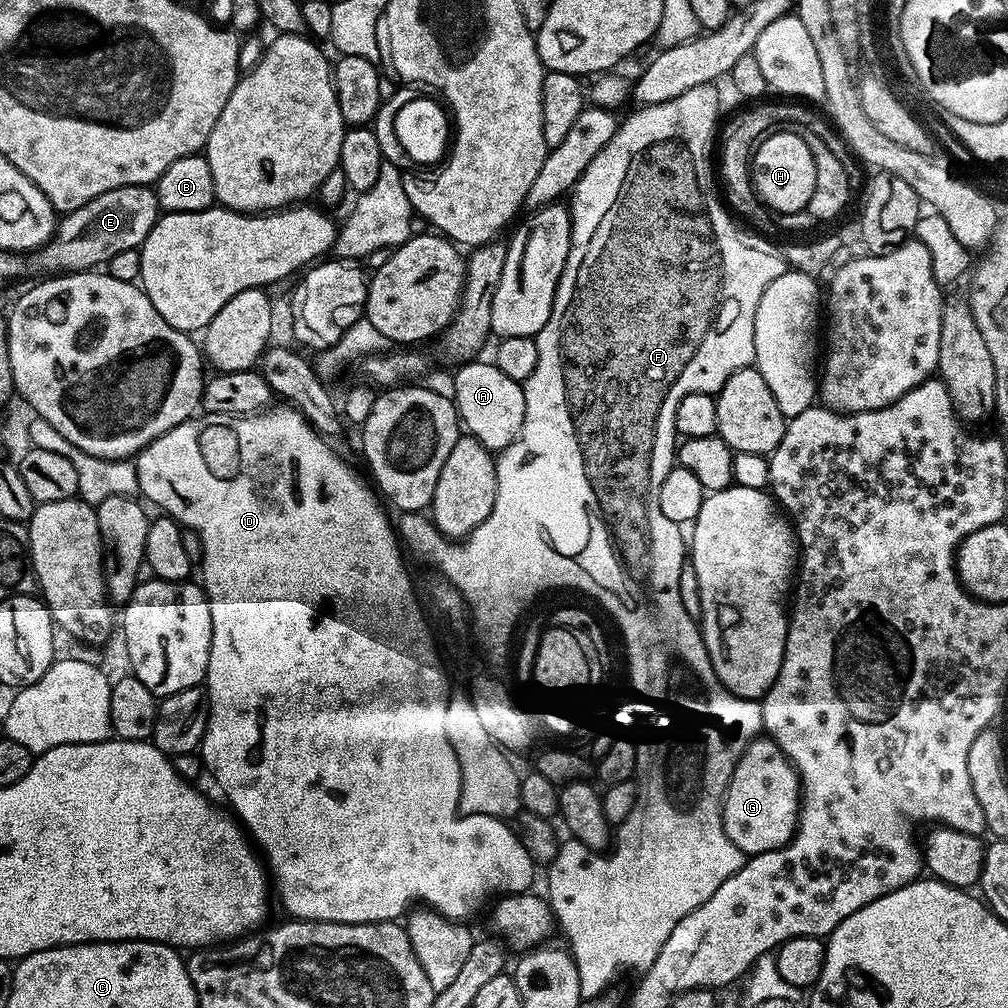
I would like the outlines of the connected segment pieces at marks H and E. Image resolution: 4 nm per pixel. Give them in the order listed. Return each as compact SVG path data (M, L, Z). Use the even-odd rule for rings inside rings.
M776 132L766 138L766 142L762 142L762 146L758 146L752 156L752 180L765 204L776 212L805 211L810 202L810 194L814 194L814 154L810 154L807 139L798 132Z
M135 184L125 188L115 188L106 194L98 194L98 198L86 202L86 206L73 212L65 212L59 217L56 231L41 248L36 249L31 257L32 264L36 268L41 268L44 274L67 274L99 269L107 265L108 260L114 258L114 254L122 254L122 250L131 248L139 249L152 227L155 226L157 219L156 194L151 187Z

